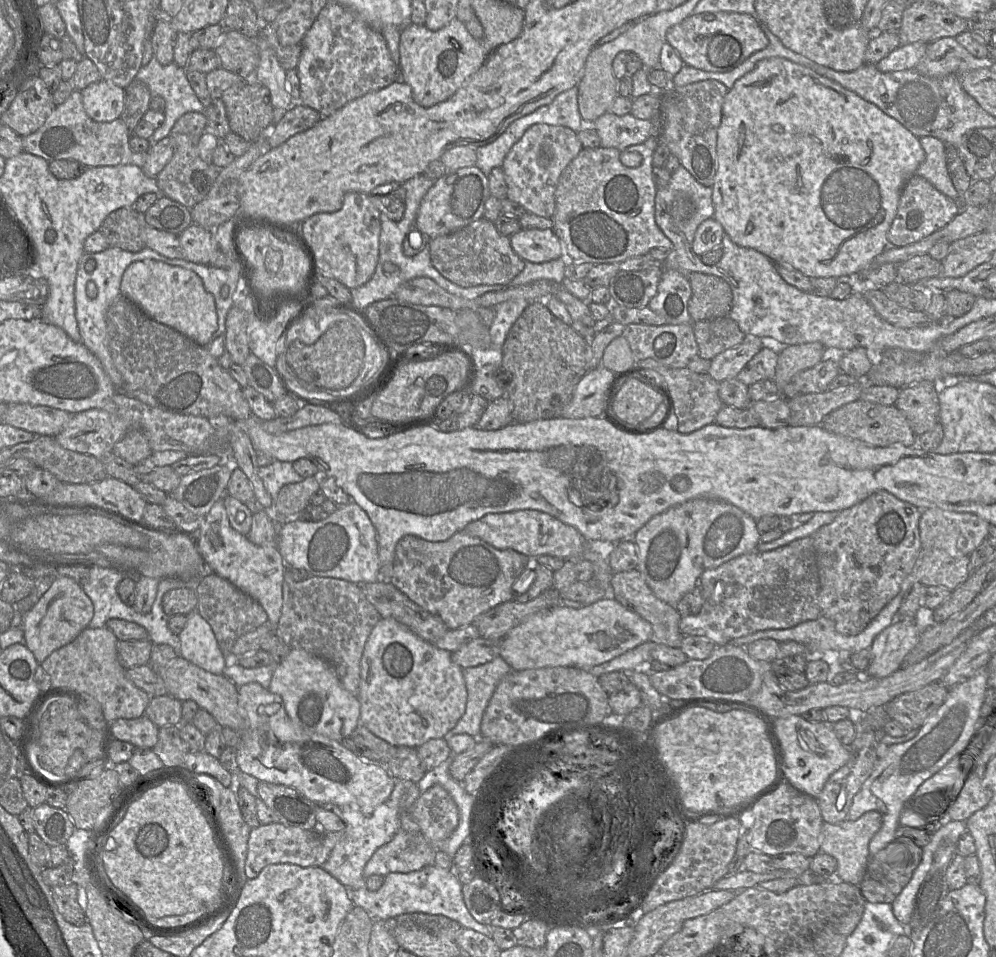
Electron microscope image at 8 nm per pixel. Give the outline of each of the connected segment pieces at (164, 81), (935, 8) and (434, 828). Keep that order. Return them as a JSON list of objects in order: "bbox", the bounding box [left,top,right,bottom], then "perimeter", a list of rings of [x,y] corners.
[{"bbox":[135,56,205,146],"perimeter":[[[155,56],[150,62],[140,68],[135,80],[143,82],[150,91],[151,96],[160,96],[165,101],[165,120],[163,124],[157,128],[152,136],[148,139],[150,146],[156,144],[159,140],[168,137],[175,122],[185,113],[201,112],[203,113],[205,107],[201,104],[193,91],[187,79],[186,69],[172,62],[168,65],[162,65]]]},{"bbox":[898,1,967,45],"perimeter":[[[914,1],[902,12],[898,35],[901,45],[928,44],[944,37],[955,38],[966,30],[967,20],[945,7],[929,1]]]},{"bbox":[411,784,460,844],"perimeter":[[[438,784],[420,794],[411,808],[411,816],[431,844],[449,838],[460,821],[456,802],[450,793]]]}]

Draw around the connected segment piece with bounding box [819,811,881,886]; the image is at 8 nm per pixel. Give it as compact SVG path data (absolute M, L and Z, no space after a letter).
M877 811L865 812L856 820L840 822L823 822L820 831L820 851L833 856L837 860L835 878L843 882L857 885L861 871L869 858L869 843L881 827L881 814Z

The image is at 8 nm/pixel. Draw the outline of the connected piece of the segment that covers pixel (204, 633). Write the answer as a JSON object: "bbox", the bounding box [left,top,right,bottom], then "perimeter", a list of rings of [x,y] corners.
{"bbox":[179,611,227,675],"perimeter":[[[197,611],[187,615],[187,622],[179,634],[180,655],[201,669],[222,675],[227,656],[220,650],[211,626]]]}

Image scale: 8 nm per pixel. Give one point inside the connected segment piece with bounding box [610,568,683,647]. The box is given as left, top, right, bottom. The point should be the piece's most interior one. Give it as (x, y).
(629, 588)

